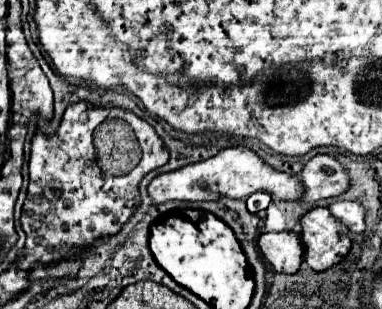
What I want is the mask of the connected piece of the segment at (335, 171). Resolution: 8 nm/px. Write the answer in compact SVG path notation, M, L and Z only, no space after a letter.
M327 154L313 156L297 178L305 184L305 196L301 196L301 202L317 202L321 198L339 196L349 186L349 178L341 164Z

